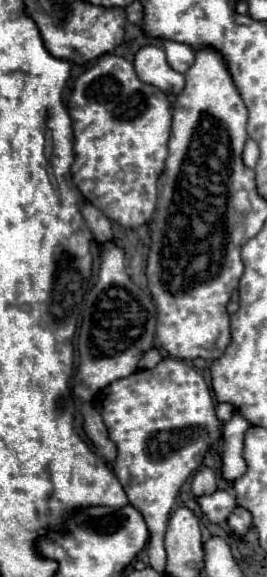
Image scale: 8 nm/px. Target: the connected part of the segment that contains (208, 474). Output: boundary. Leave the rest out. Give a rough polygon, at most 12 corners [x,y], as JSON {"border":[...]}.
{"border":[[210,467],[198,469],[192,479],[196,497],[216,491],[216,477]]}

